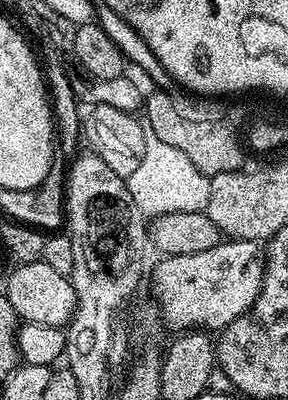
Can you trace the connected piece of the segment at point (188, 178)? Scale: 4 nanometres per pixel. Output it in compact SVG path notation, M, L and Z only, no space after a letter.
M145 125L146 156L142 164L127 178L128 191L134 204L145 216L159 216L174 212L207 211L210 200L210 177L194 166L186 152L178 152L171 144L165 144L154 132L154 128Z

